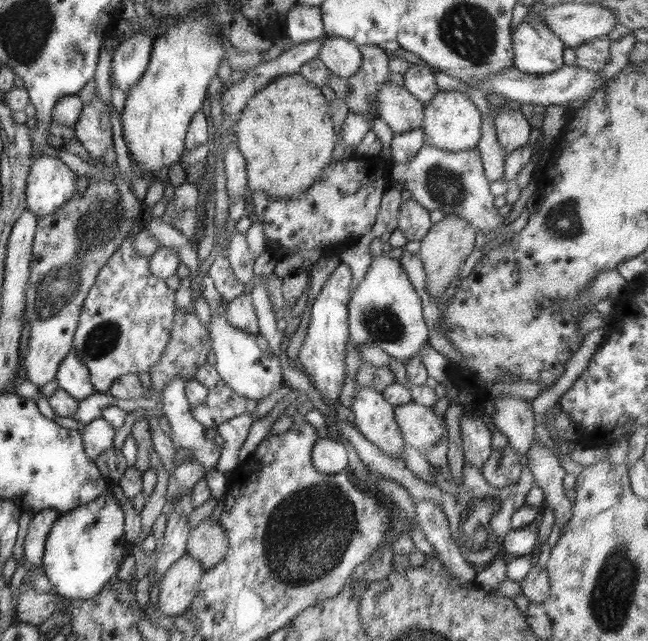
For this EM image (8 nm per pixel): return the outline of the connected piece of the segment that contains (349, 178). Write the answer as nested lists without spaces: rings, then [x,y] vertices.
[[[355,158],[343,161],[330,161],[322,170],[318,180],[312,184],[310,190],[290,199],[275,199],[262,192],[251,194],[256,220],[262,223],[262,230],[267,238],[267,251],[273,262],[281,258],[292,256],[302,250],[324,249],[327,247],[342,247],[347,243],[357,243],[360,237],[368,235],[374,226],[381,198],[386,191],[386,181],[391,164],[384,158]]]

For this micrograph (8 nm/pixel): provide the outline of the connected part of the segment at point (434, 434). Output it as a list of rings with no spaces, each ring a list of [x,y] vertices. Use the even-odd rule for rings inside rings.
[[[410,402],[394,406],[394,412],[396,422],[400,427],[406,445],[420,450],[420,448],[432,446],[435,442],[443,438],[443,436],[446,436],[447,439],[448,429],[446,428],[445,417],[441,417],[432,407]]]

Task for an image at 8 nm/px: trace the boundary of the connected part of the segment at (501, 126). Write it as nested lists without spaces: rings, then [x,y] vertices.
[[[520,110],[500,112],[498,118],[494,118],[494,128],[497,141],[507,154],[526,145],[532,129]]]

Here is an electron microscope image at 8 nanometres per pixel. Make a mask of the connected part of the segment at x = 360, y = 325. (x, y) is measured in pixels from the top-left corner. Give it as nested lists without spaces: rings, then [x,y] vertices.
[[[386,253],[371,261],[364,280],[352,291],[352,299],[347,307],[349,312],[349,341],[347,344],[350,349],[360,344],[376,345],[390,356],[404,361],[414,357],[419,349],[428,343],[428,328],[423,318],[421,298],[400,261],[388,257]]]

